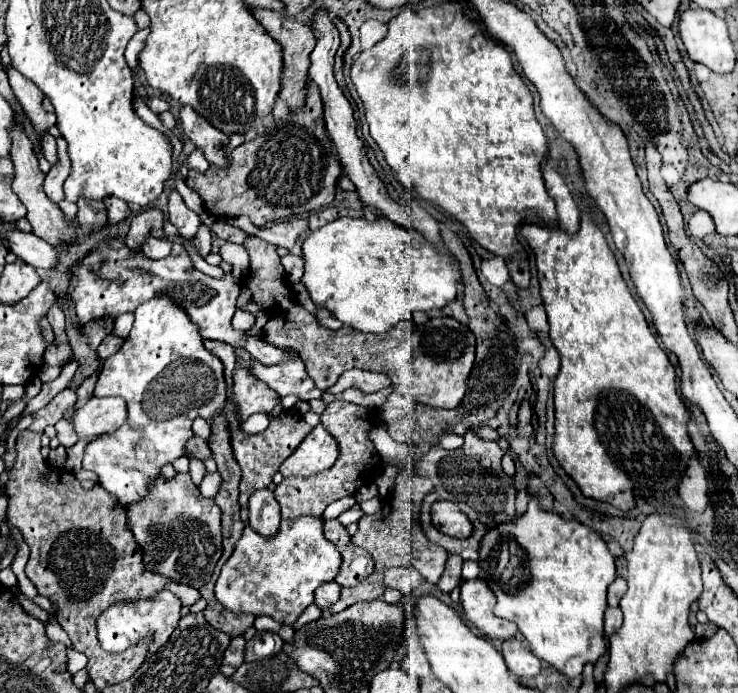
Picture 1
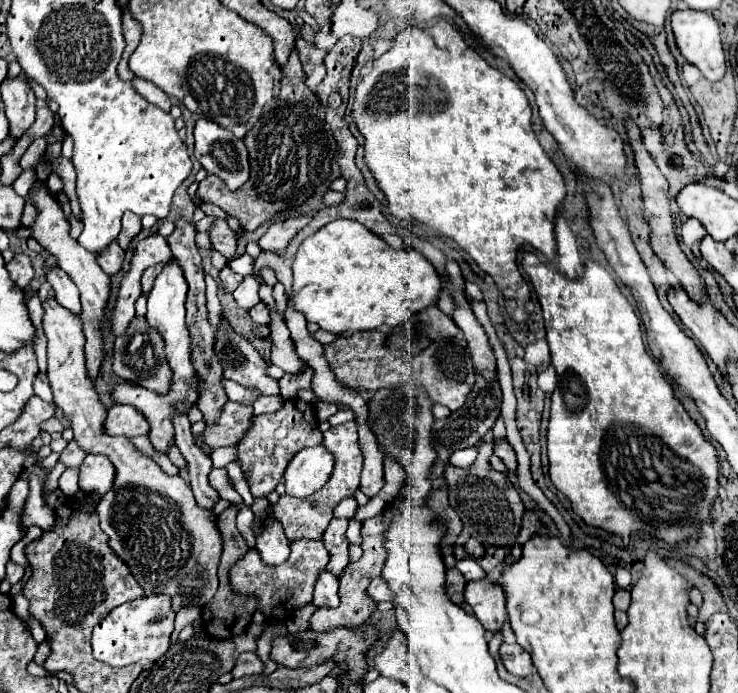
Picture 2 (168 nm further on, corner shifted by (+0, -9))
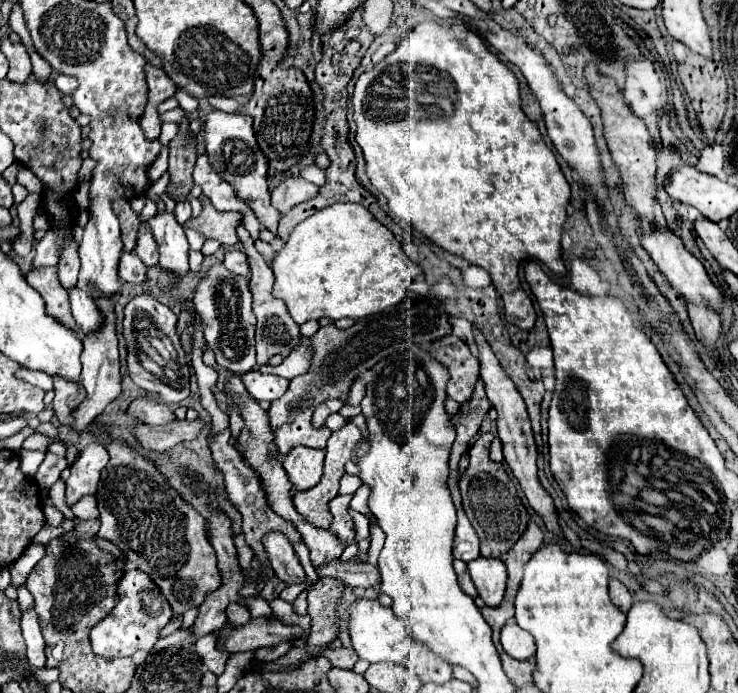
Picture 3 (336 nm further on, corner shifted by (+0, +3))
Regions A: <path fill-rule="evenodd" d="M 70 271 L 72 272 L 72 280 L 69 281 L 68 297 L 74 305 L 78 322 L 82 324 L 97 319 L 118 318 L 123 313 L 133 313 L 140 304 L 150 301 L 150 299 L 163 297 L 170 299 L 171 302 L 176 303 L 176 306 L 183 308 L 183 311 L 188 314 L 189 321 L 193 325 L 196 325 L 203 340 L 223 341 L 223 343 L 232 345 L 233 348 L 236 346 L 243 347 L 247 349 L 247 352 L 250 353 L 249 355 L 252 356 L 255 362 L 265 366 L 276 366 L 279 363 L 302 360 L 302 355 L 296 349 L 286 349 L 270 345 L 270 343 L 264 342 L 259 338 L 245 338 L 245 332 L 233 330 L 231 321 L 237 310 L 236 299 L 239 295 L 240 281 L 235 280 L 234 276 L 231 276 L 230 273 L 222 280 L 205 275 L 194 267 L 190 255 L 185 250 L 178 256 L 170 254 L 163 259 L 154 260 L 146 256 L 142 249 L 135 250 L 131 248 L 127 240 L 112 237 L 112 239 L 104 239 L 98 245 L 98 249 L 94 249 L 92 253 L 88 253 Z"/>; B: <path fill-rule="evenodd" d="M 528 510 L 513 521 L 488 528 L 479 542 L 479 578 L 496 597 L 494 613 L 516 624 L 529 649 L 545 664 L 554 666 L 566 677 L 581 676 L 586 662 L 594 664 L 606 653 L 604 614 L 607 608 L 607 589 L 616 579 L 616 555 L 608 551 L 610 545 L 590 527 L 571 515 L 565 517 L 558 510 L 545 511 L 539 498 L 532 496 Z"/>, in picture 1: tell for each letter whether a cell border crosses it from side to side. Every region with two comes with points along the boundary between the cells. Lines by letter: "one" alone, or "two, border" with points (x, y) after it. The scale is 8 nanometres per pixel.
A: one
B: one

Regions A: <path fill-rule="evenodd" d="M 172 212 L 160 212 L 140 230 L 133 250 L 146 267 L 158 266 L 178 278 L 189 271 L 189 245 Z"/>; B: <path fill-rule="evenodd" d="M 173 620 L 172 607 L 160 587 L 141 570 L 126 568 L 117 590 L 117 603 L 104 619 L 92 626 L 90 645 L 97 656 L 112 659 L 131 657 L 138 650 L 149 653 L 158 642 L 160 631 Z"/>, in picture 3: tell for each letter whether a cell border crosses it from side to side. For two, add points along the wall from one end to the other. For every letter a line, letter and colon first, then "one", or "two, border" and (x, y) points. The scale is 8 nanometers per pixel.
A: two, border (145, 229), (151, 232), (157, 244), (157, 265)
B: one

